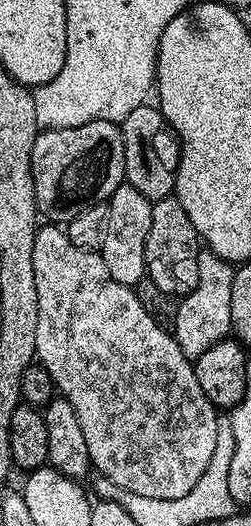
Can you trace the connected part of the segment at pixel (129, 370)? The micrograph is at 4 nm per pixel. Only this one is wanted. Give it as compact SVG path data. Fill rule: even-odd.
M43 224L36 229L33 244L33 272L37 280L37 348L35 357L38 365L49 372L55 381L56 391L73 404L73 412L77 412L77 420L81 423L81 432L85 435L85 444L89 447L91 465L102 477L107 478L117 488L128 490L137 496L152 497L153 500L177 500L186 496L205 468L209 468L209 460L213 460L213 448L217 448L217 436L221 425L220 415L215 406L201 392L201 384L197 384L195 367L192 359L181 352L174 333L155 321L145 308L141 308L141 300L137 300L134 289L125 284L117 284L113 276L109 276L109 268L105 268L102 253L77 248L66 233L58 225Z

